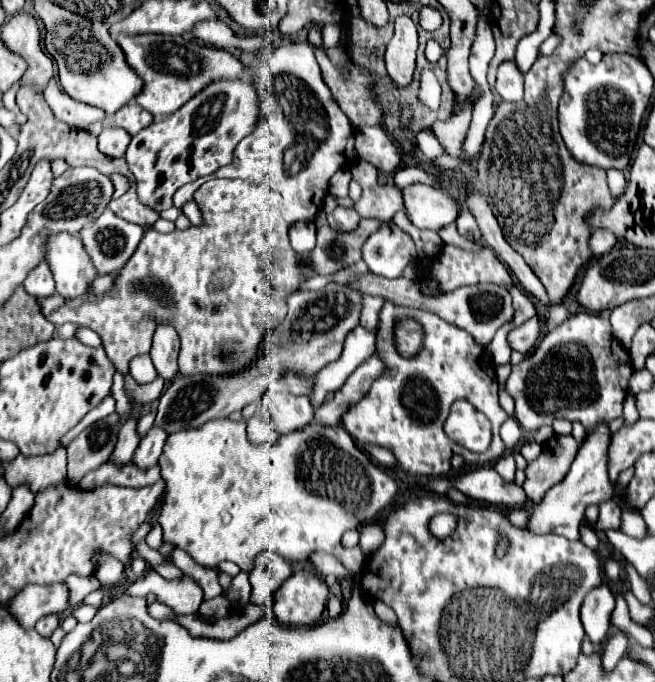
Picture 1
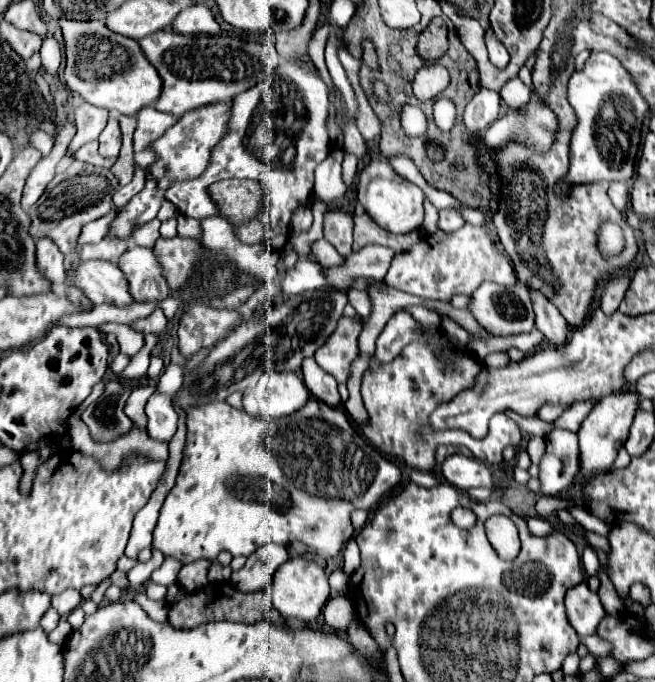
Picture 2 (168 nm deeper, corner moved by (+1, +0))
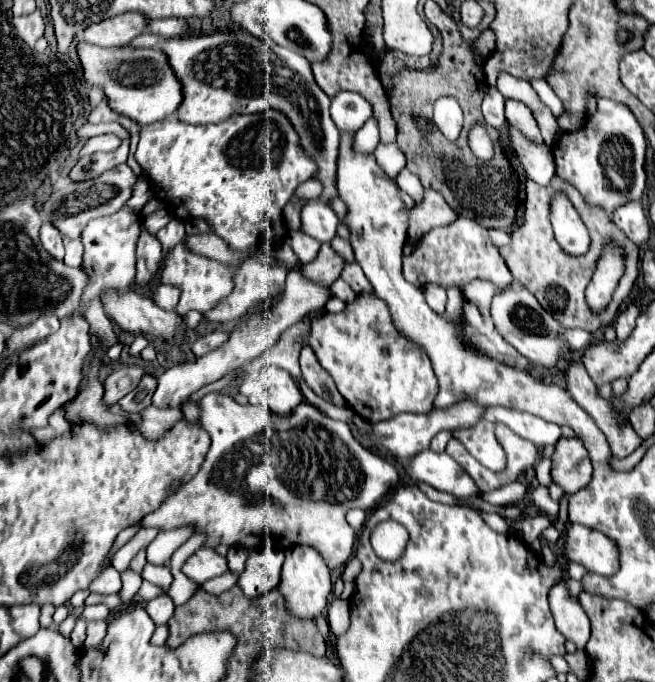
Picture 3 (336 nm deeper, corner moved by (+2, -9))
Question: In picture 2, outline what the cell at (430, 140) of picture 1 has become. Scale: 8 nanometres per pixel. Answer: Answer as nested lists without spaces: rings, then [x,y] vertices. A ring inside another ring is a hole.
[[[479,89],[479,93],[471,99],[465,109],[463,123],[469,133],[483,133],[499,115],[501,97],[497,91]]]

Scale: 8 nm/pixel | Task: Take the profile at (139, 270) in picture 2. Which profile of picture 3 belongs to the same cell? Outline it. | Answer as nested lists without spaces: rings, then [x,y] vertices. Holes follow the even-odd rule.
[[[142,228],[140,240],[138,240],[138,248],[136,248],[136,286],[144,288],[148,284],[152,284],[160,272],[160,264],[162,264],[162,246],[156,240],[156,236],[148,234]]]

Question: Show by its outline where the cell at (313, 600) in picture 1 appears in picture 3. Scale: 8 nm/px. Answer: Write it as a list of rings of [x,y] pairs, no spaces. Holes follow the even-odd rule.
[[[294,546],[294,548],[288,548],[284,551],[285,560],[280,584],[278,584],[278,590],[284,598],[284,606],[298,620],[316,620],[324,612],[324,608],[328,604],[328,596],[332,592],[330,570],[322,562],[318,552],[312,552],[312,548]]]

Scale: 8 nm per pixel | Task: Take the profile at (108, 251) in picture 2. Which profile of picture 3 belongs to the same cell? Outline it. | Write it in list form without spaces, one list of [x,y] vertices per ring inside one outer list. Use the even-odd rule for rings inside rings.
[[[64,240],[66,246],[66,256],[64,256],[64,264],[66,266],[74,266],[74,268],[82,268],[84,262],[84,248],[80,240]]]

